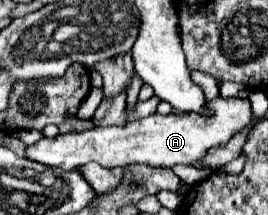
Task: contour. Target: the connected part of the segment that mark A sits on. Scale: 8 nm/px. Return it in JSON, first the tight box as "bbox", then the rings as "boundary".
{"bbox":[26,96,252,170],"boundary":[[[218,96],[208,106],[214,110],[212,116],[180,114],[180,112],[172,112],[168,116],[152,114],[148,118],[130,122],[126,126],[104,126],[84,132],[68,132],[68,134],[58,134],[52,140],[42,138],[26,148],[26,158],[62,170],[78,170],[88,162],[98,162],[102,168],[116,168],[116,166],[124,168],[130,164],[172,168],[176,164],[192,164],[200,160],[212,146],[226,144],[236,132],[250,126],[252,110],[248,100],[240,98],[226,100]]]}

